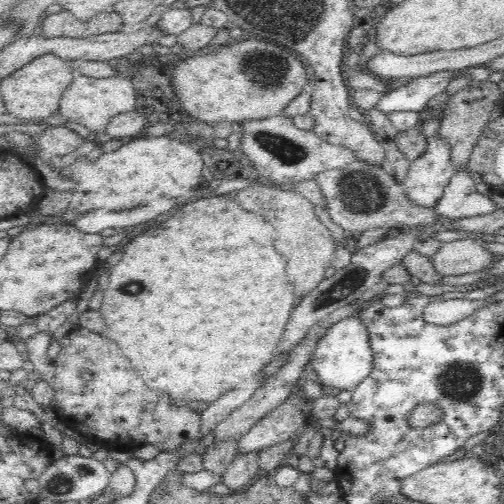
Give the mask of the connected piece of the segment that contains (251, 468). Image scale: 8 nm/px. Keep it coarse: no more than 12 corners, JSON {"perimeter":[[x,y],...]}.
{"perimeter":[[259,452],[238,455],[222,483],[244,490],[260,475]]}

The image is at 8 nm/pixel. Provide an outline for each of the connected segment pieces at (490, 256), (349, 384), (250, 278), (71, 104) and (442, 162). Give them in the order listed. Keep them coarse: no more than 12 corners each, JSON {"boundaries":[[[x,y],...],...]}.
{"boundaries":[[[484,240],[441,244],[432,265],[444,276],[488,269],[499,259]],[[357,315],[330,327],[311,356],[320,384],[354,390],[370,374]],[[182,206],[112,268],[106,336],[211,403],[272,360],[296,298],[273,226]],[[75,75],[62,95],[64,119],[105,132],[135,110],[124,78]],[[448,141],[426,150],[401,184],[415,206],[434,209],[457,172]]]}

